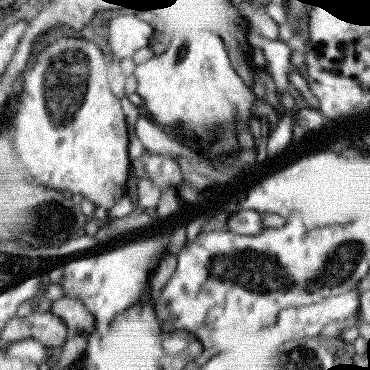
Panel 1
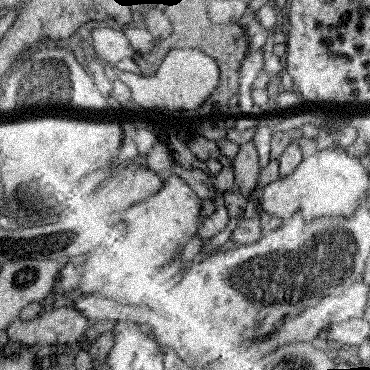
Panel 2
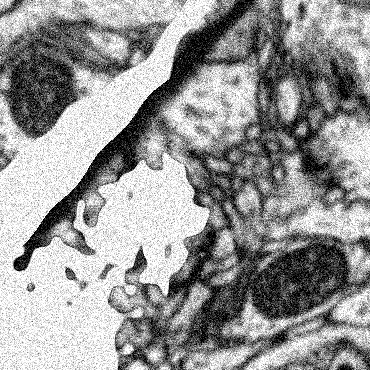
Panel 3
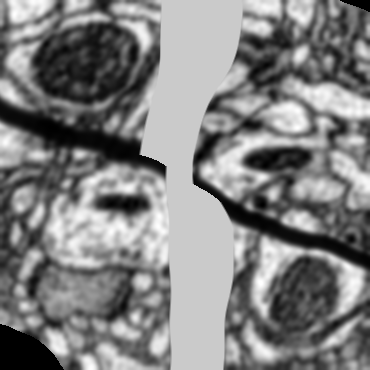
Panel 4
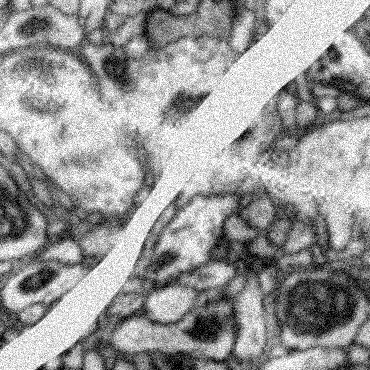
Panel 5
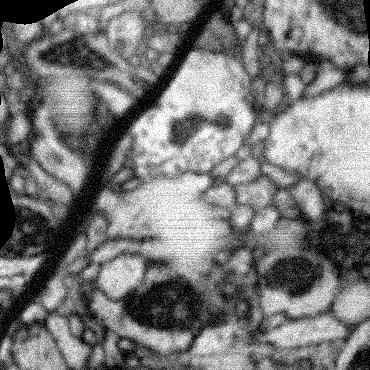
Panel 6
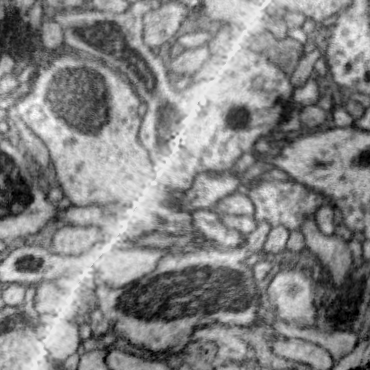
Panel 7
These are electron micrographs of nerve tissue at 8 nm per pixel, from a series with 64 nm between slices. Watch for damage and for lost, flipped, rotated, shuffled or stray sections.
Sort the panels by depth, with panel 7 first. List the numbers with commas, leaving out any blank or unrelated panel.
7, 6, 5, 4, 3, 2, 1

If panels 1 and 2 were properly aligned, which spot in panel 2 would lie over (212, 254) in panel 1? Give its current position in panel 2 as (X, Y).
(221, 264)

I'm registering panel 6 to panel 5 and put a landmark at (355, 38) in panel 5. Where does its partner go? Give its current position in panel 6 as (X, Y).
(314, 0)

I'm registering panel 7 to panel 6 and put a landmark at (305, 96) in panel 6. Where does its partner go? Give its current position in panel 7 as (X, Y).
(351, 130)

